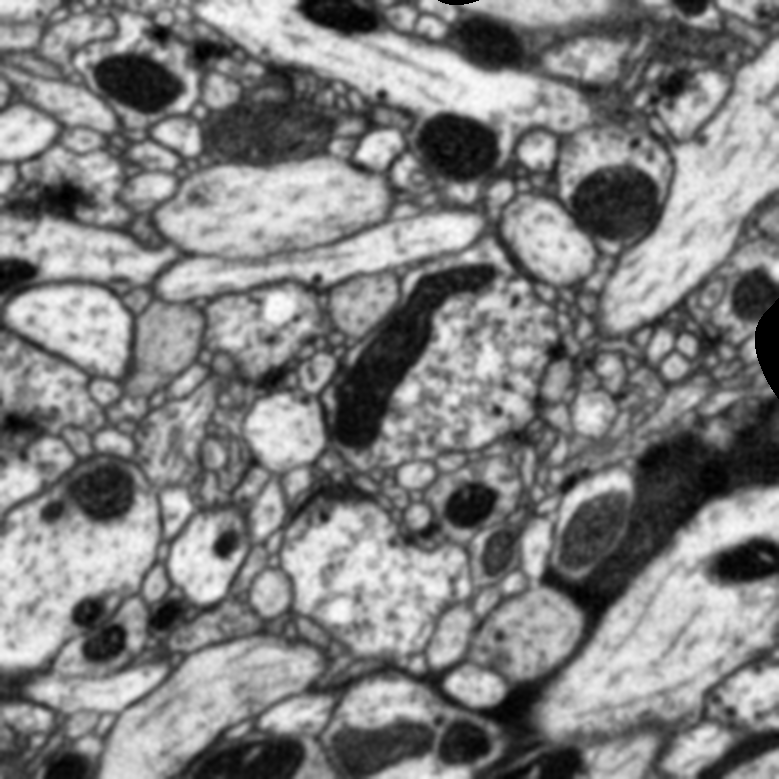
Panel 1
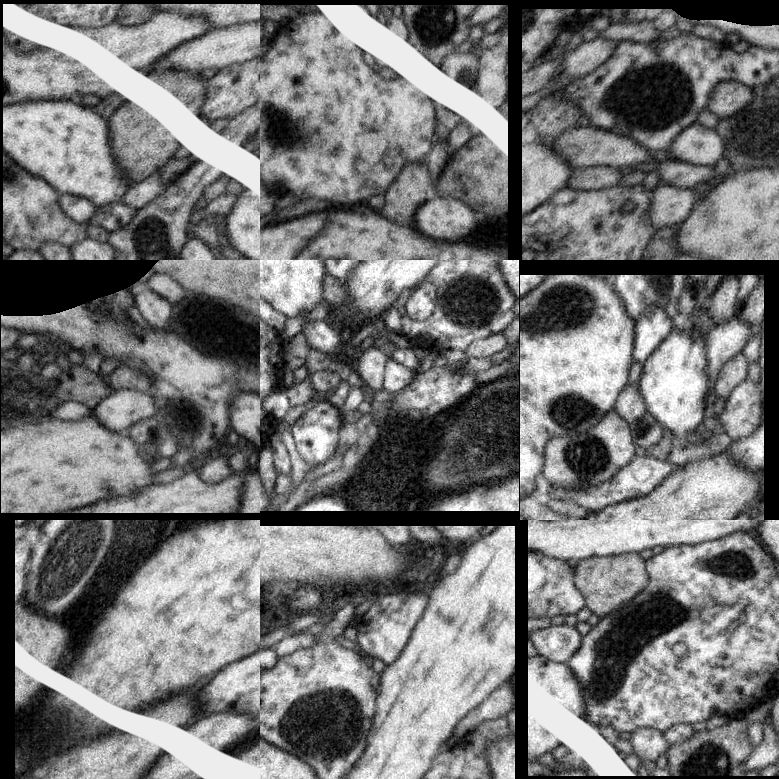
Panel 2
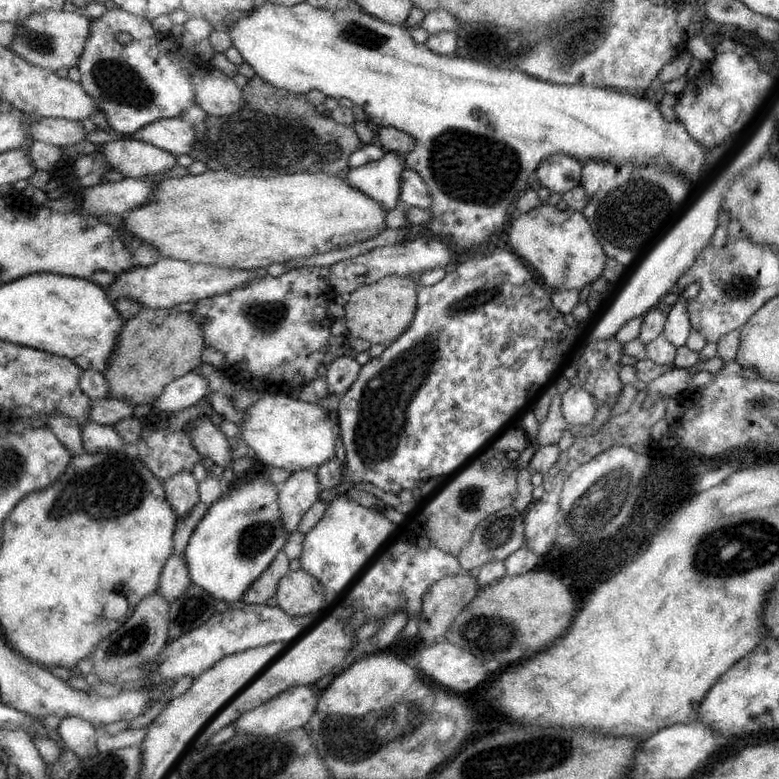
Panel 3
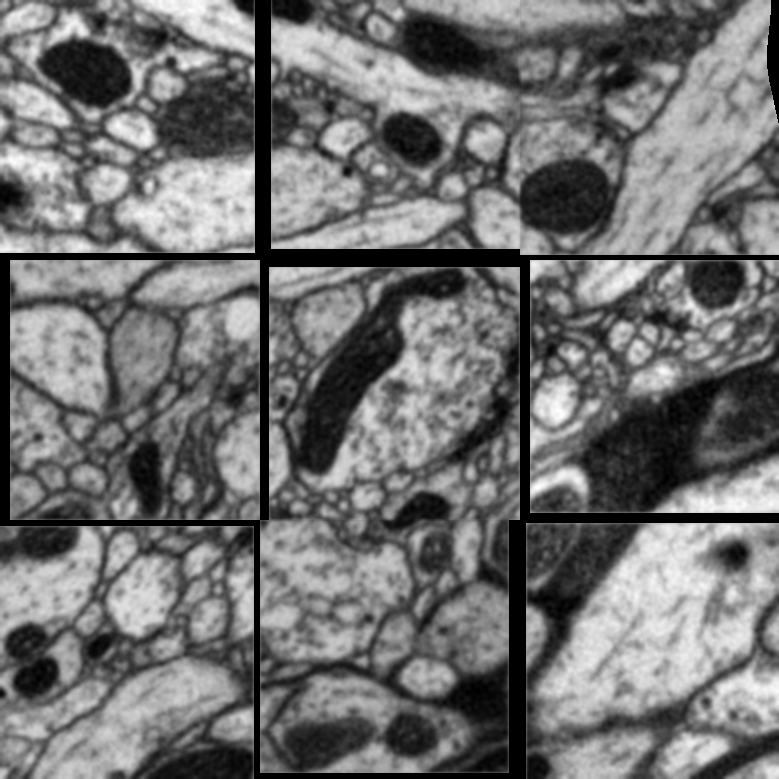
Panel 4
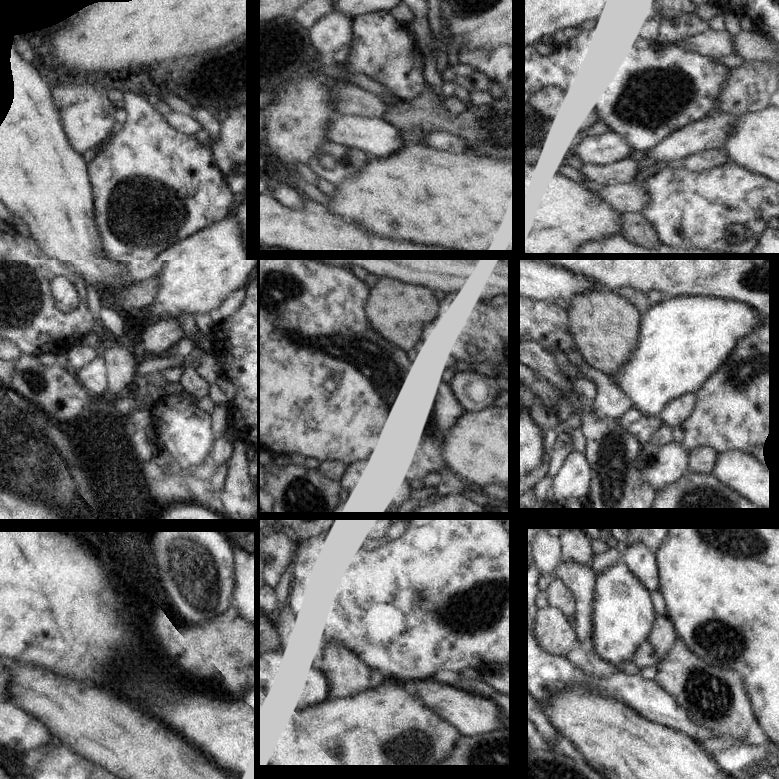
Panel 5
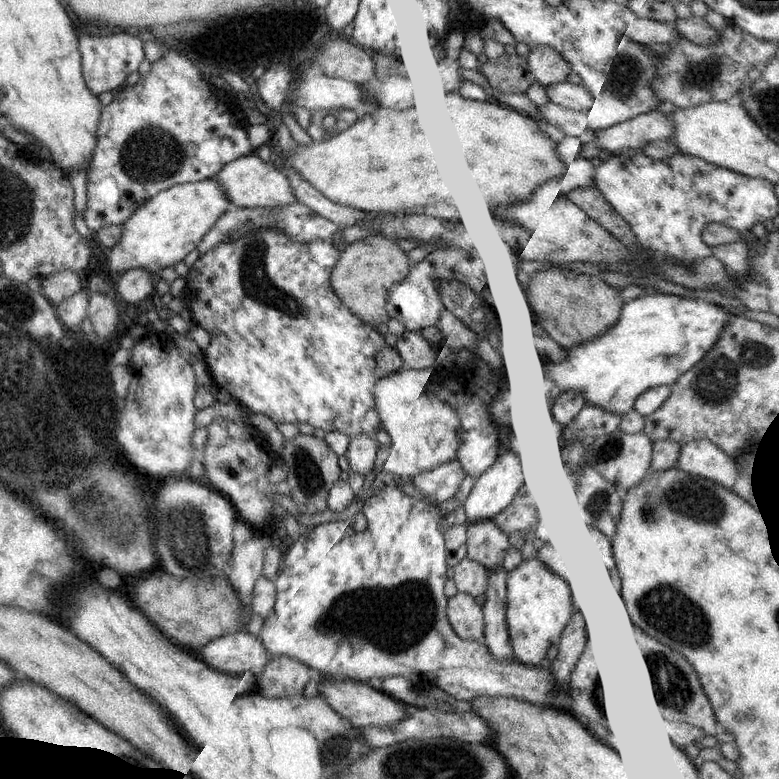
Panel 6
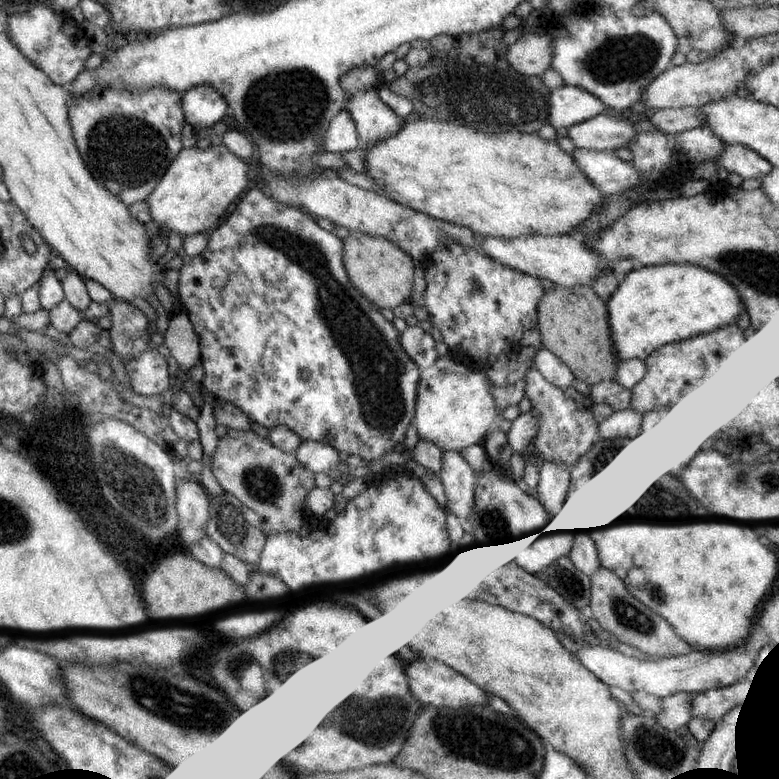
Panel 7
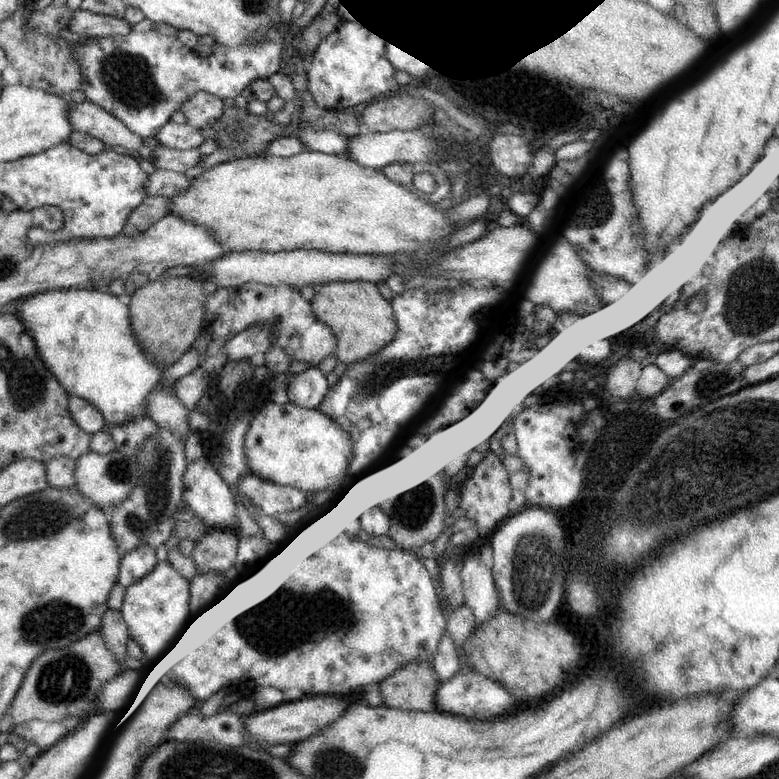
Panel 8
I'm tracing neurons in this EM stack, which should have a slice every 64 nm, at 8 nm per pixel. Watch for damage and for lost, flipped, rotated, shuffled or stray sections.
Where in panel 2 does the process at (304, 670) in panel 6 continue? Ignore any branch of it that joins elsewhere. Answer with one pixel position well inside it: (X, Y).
(414, 185)

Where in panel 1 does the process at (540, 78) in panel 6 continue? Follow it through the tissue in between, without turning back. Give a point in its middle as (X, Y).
(219, 92)

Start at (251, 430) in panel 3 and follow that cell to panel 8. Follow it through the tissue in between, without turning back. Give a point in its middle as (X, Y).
(307, 450)

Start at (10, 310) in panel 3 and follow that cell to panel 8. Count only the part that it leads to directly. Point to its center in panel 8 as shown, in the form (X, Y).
(87, 336)

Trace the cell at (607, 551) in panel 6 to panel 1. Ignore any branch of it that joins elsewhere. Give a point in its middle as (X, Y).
(177, 508)

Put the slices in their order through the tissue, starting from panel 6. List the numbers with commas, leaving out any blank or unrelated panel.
6, 8, 5, 2, 4, 1, 7, 3

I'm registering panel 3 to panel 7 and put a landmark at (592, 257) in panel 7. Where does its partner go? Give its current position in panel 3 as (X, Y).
(145, 277)

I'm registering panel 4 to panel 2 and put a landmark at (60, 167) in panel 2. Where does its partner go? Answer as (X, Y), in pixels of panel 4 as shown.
(67, 382)

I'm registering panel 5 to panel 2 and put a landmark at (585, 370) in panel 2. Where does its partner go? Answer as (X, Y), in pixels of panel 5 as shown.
(702, 594)

